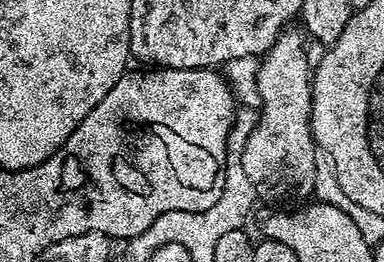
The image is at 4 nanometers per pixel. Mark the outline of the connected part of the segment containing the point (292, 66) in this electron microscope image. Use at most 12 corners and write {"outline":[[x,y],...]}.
{"outline":[[299,27],[259,61],[242,150],[260,198],[315,190],[313,69]]}

